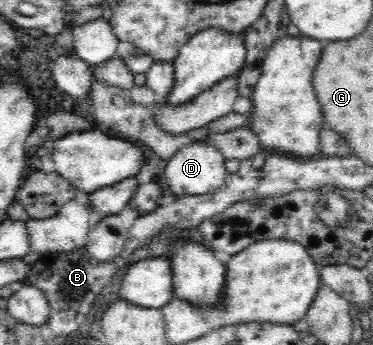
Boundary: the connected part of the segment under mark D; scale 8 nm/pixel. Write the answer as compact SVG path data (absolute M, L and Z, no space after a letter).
M195 142L177 150L176 154L167 161L163 174L166 177L170 192L178 198L188 195L212 194L225 183L230 175L224 166L226 161L216 147Z

